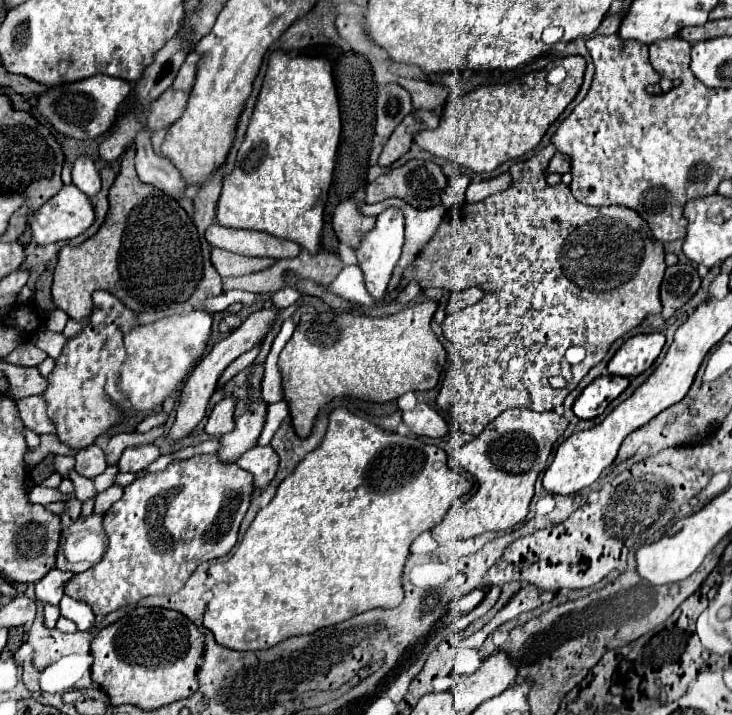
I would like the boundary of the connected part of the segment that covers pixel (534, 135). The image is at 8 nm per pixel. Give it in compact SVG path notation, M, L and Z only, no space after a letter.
M566 56L553 62L550 67L546 78L544 72L530 72L520 82L478 86L468 94L452 98L440 116L438 128L416 134L414 142L422 150L448 158L472 172L492 172L506 160L534 150L548 126L564 112L580 90L586 62L582 56Z

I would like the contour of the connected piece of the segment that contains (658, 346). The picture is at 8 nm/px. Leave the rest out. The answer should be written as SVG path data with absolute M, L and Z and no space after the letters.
M662 332L636 334L628 338L608 362L608 372L626 378L646 372L652 366L652 362L660 356L664 342L666 336Z

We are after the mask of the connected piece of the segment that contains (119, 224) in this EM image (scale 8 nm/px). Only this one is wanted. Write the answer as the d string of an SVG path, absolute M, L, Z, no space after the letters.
M128 148L122 156L120 174L116 176L110 190L110 210L102 228L74 248L62 248L54 270L52 298L54 304L64 310L70 318L82 320L92 314L92 292L106 290L118 296L130 310L150 312L156 308L168 308L170 304L186 302L202 278L202 252L198 232L190 216L178 206L174 198L168 198L162 190L142 184L134 170L134 148Z

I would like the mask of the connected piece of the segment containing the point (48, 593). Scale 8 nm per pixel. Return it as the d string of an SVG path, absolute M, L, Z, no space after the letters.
M58 568L50 570L40 582L36 582L36 598L44 604L58 604L64 596L64 584L72 576L72 572L60 572Z

